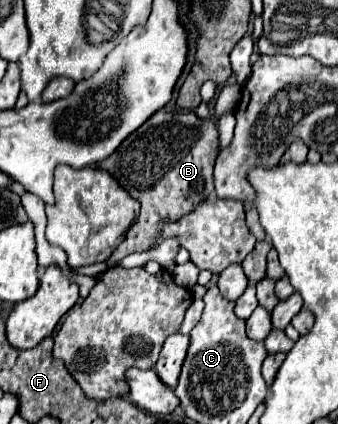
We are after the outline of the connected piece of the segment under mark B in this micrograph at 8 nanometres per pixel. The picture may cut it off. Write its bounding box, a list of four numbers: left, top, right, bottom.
[96,110,218,262]

